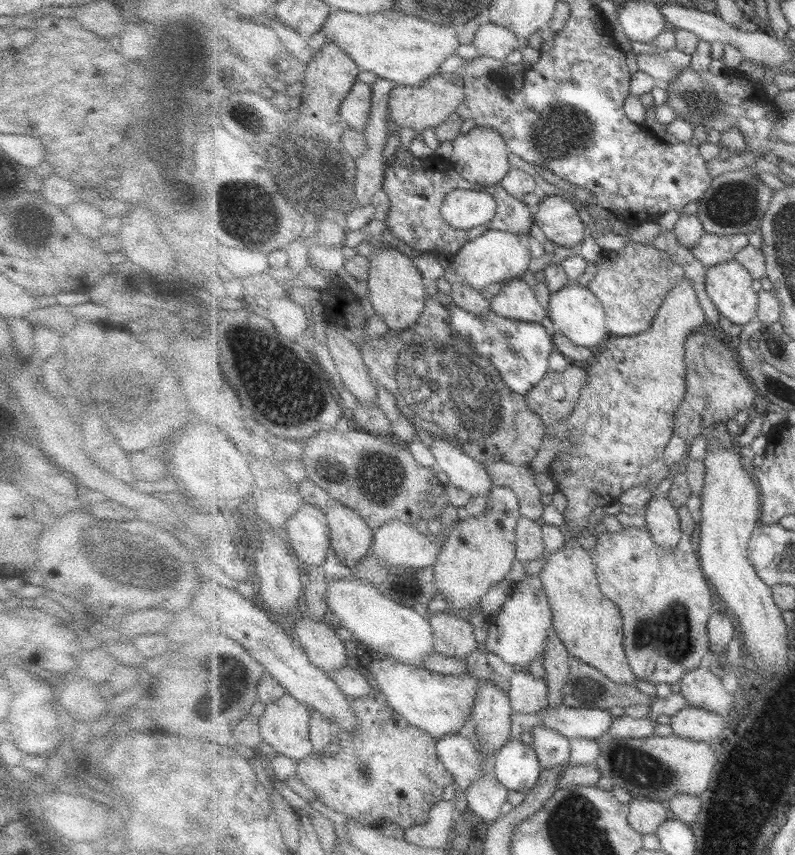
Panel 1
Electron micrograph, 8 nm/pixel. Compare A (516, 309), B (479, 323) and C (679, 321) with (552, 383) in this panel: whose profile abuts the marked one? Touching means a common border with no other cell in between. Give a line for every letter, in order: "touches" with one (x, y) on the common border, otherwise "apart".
A: apart
B: touches (538, 382)
C: touches (577, 402)

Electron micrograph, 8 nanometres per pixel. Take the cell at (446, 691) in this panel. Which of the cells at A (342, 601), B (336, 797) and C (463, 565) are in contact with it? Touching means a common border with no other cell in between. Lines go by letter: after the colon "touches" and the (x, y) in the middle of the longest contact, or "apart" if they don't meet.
A: touches (397, 659)
B: touches (404, 716)
C: apart

